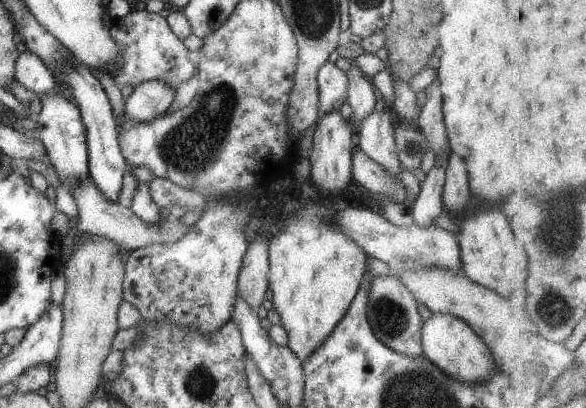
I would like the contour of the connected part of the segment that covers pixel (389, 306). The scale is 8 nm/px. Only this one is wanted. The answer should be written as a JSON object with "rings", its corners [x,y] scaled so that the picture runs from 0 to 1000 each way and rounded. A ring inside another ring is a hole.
{"rings":[[[666,672],[638,679],[628,725],[626,772],[642,828],[677,865],[698,875],[724,870],[718,809],[725,789],[713,767],[715,740],[679,676]]]}

